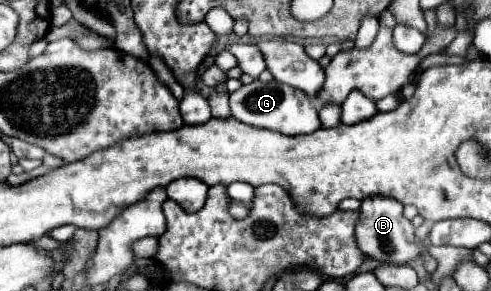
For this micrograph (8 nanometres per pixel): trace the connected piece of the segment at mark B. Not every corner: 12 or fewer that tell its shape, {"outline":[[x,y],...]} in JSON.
{"outline":[[393,197],[361,201],[357,247],[407,265],[425,251]]}

